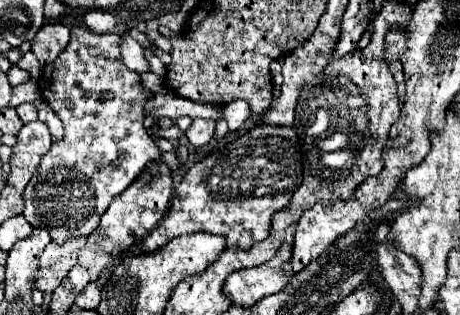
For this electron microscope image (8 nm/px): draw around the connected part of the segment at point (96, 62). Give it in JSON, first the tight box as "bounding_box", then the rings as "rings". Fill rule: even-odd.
{"bounding_box":[22,35,160,243],"rings":[[[116,35],[116,45],[110,47],[66,47],[54,63],[44,67],[38,79],[42,97],[64,125],[64,139],[52,143],[50,151],[42,157],[36,173],[28,181],[24,189],[22,215],[32,227],[48,229],[54,243],[66,243],[68,239],[90,235],[98,227],[100,217],[114,195],[122,193],[150,159],[160,159],[160,149],[144,129],[144,105],[154,97],[154,93],[142,89],[140,73],[122,65],[118,43],[120,37]]]}

